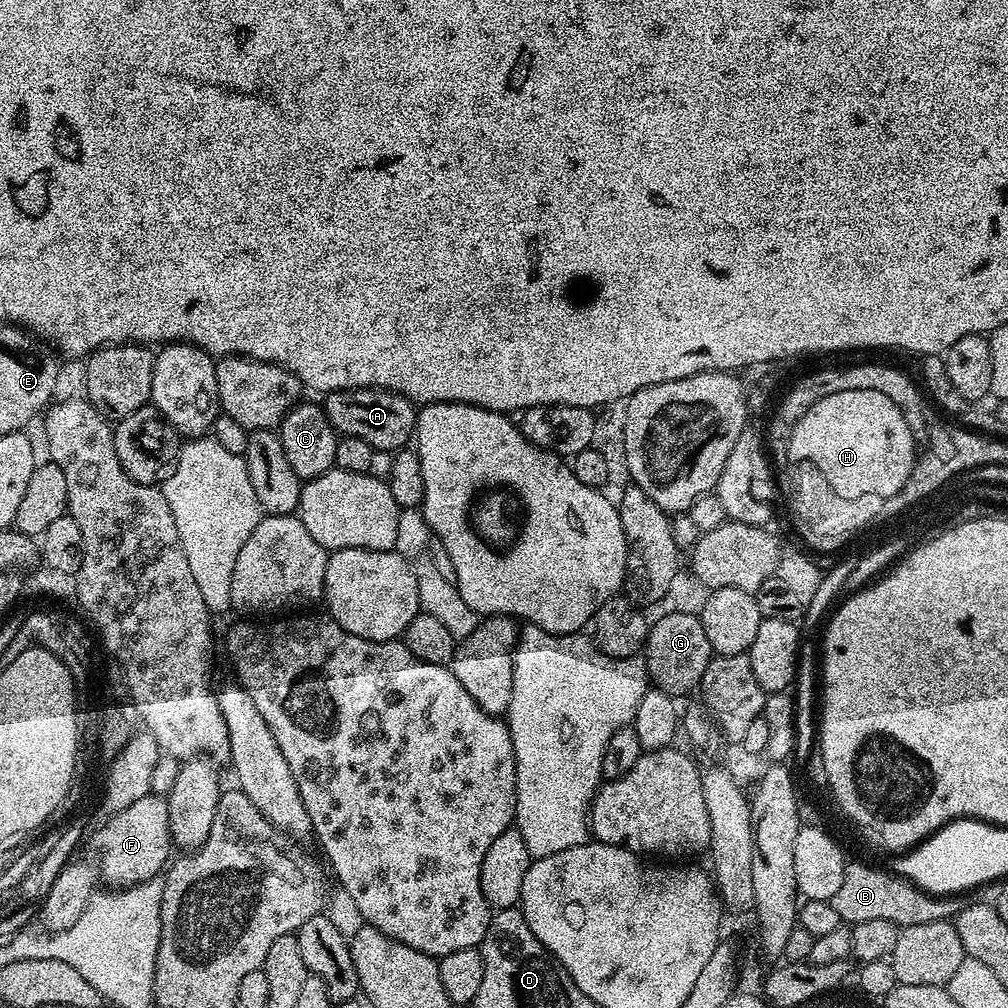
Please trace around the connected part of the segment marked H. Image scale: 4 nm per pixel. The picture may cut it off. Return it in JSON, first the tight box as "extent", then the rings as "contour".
{"extent":[788,390,916,498],"contour":[[[842,390],[838,394],[830,394],[830,398],[822,398],[822,402],[814,402],[814,406],[810,406],[810,410],[791,425],[788,449],[796,452],[796,456],[816,460],[816,464],[828,472],[828,480],[836,484],[836,492],[844,492],[844,496],[884,492],[889,498],[897,497],[916,465],[916,440],[910,426],[906,426],[902,410],[898,410],[886,394],[878,394],[878,390]]]}

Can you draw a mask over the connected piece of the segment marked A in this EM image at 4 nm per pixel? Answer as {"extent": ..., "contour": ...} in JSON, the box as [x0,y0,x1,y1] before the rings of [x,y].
{"extent":[322,386,417,453],"contour":[[[353,386],[344,392],[329,392],[323,397],[322,407],[326,418],[340,436],[362,438],[373,450],[397,453],[409,447],[416,431],[417,405],[407,396],[387,392],[385,388]]]}

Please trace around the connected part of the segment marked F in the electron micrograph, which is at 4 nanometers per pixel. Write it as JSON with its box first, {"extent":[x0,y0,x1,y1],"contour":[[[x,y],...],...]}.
{"extent":[96,794,174,889],"contour":[[[151,794],[138,798],[134,806],[126,806],[126,810],[113,812],[107,817],[108,821],[96,832],[96,852],[98,857],[99,871],[102,873],[102,880],[105,885],[113,889],[131,888],[134,884],[140,884],[144,880],[157,879],[167,869],[170,857],[174,852],[172,835],[170,834],[170,810],[168,801],[163,796]]]}

